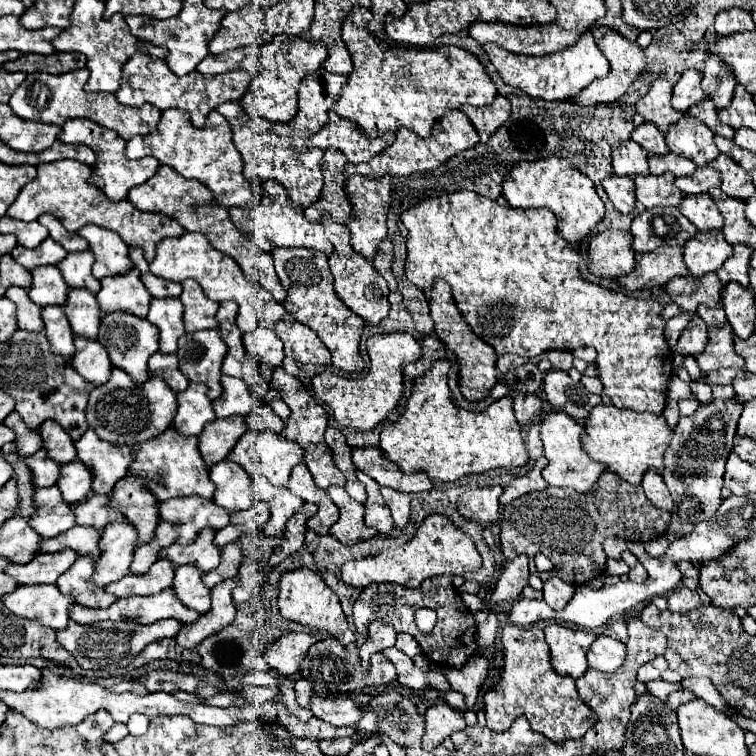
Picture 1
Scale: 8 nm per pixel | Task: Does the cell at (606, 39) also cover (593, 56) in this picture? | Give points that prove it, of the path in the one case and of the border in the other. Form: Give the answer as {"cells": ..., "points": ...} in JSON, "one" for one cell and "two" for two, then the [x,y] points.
{"cells":"two","points":[[572,100],[587,85],[592,84],[594,80],[606,77],[611,68],[609,60],[597,45],[591,30]]}

